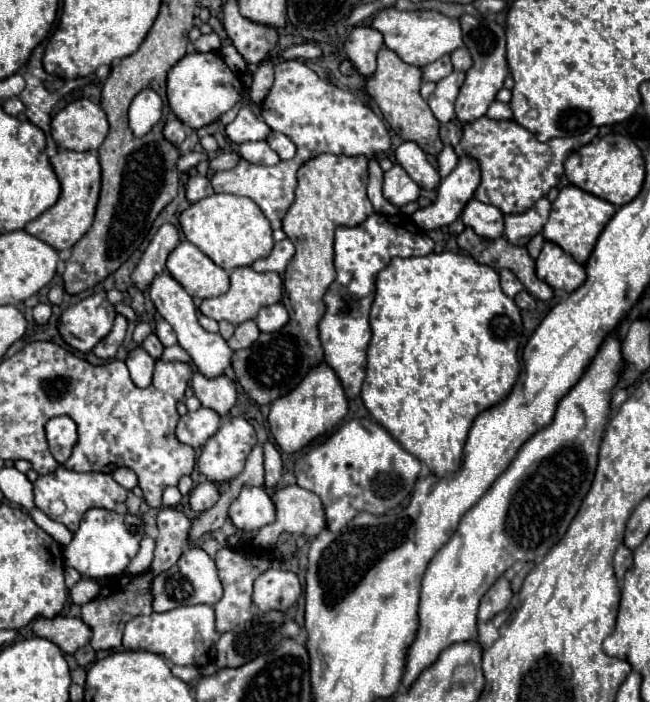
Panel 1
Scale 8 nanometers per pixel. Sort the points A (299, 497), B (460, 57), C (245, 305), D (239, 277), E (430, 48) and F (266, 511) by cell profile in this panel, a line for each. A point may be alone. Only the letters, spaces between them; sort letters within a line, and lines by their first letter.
A
B
C D
E
F

